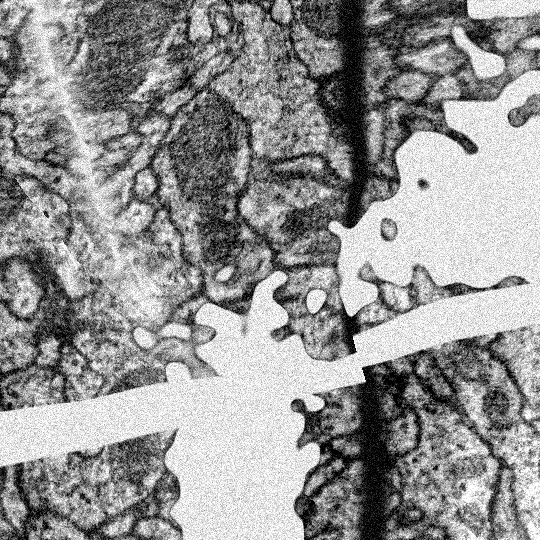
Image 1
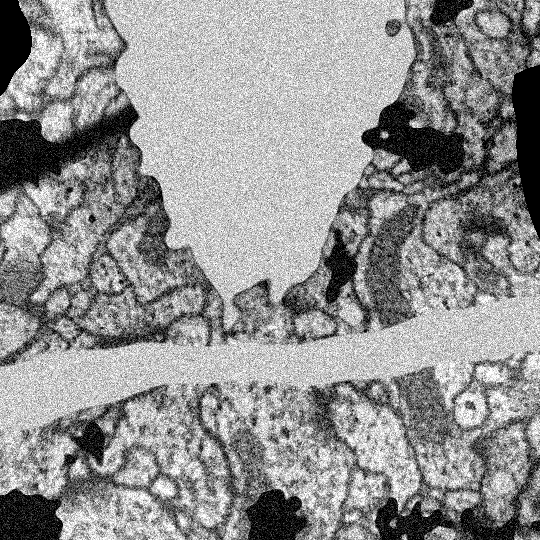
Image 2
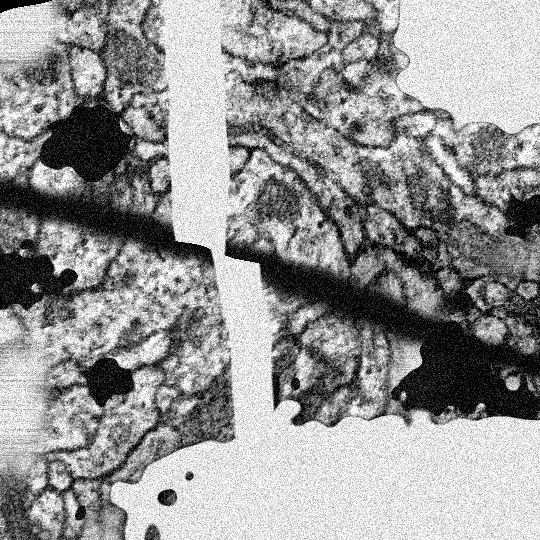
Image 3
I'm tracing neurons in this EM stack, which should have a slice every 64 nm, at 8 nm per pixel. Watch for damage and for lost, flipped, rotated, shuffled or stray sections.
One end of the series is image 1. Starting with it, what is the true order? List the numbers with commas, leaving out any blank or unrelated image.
1, 2, 3

